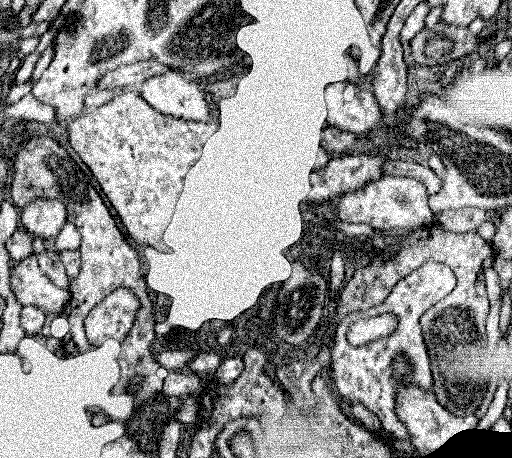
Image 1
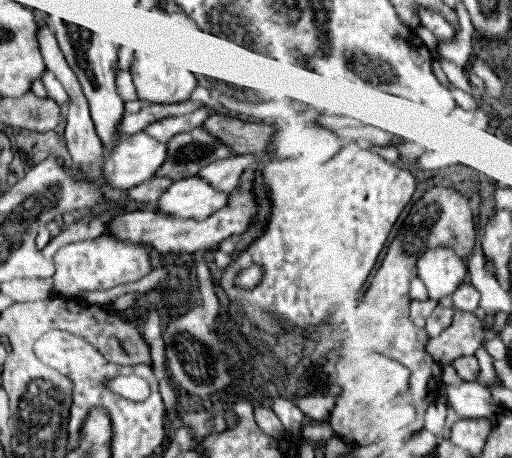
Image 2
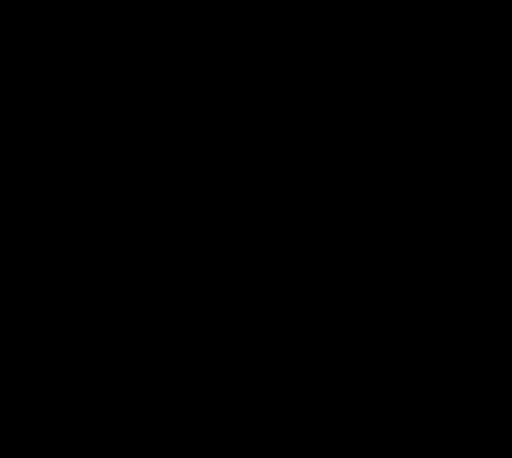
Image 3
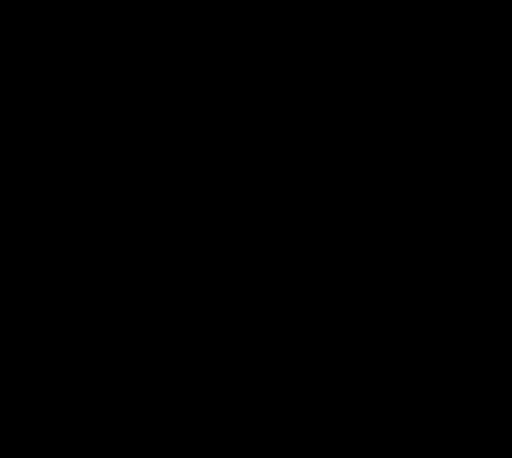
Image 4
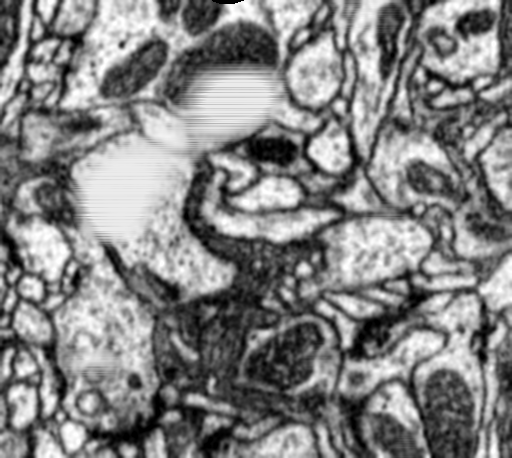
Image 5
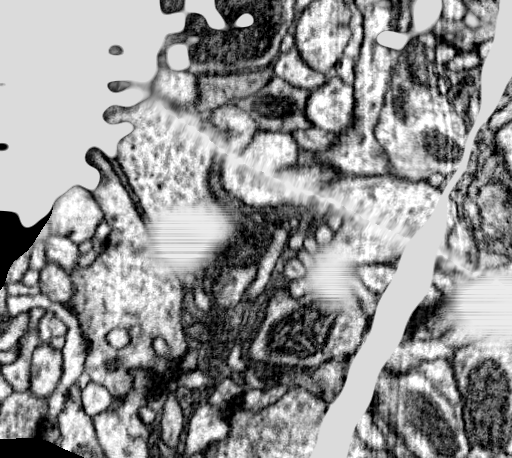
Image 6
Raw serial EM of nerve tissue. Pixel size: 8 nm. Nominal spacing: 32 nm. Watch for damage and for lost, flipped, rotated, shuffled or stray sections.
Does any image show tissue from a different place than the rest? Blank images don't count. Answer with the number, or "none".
none

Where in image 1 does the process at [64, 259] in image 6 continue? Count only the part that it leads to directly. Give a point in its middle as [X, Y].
[19, 245]

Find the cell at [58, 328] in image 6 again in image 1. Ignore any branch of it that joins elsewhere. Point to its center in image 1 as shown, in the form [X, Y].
[33, 319]

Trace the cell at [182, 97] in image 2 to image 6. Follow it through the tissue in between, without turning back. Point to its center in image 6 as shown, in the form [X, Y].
[321, 32]

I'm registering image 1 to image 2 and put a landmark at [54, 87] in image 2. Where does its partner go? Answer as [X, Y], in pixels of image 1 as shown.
[414, 22]

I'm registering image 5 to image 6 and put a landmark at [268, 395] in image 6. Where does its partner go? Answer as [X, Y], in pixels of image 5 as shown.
[254, 429]

